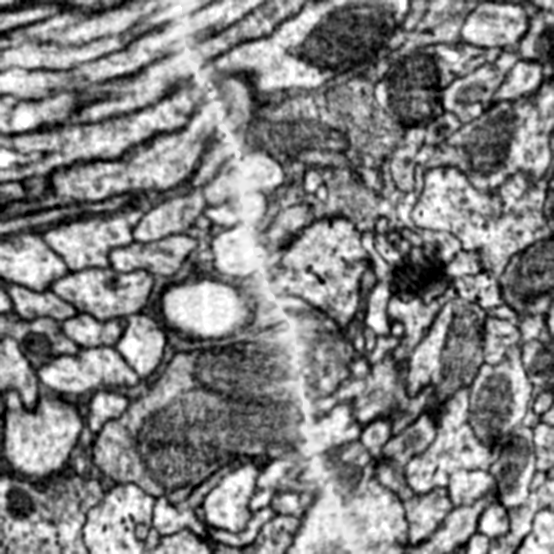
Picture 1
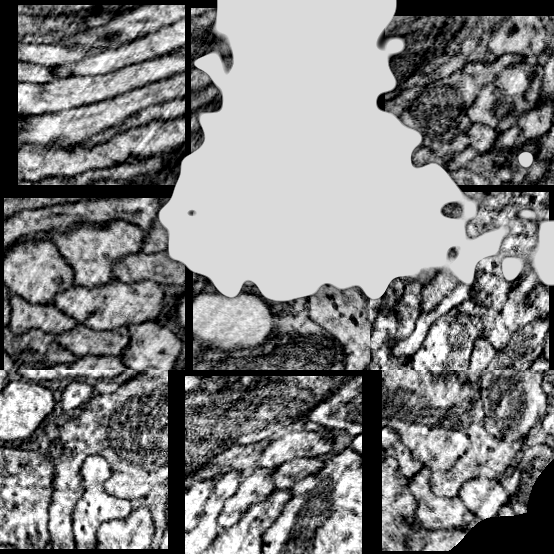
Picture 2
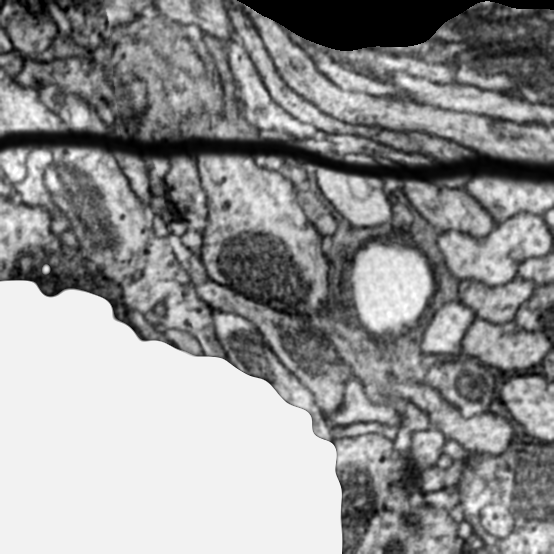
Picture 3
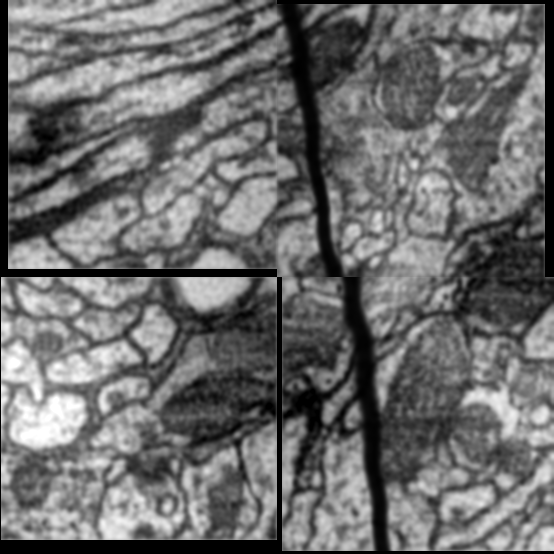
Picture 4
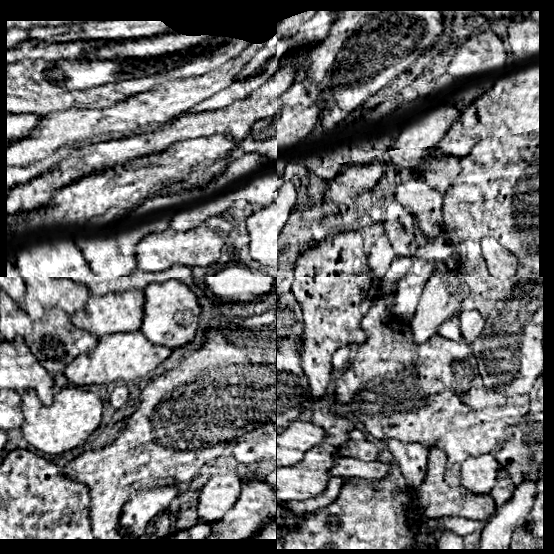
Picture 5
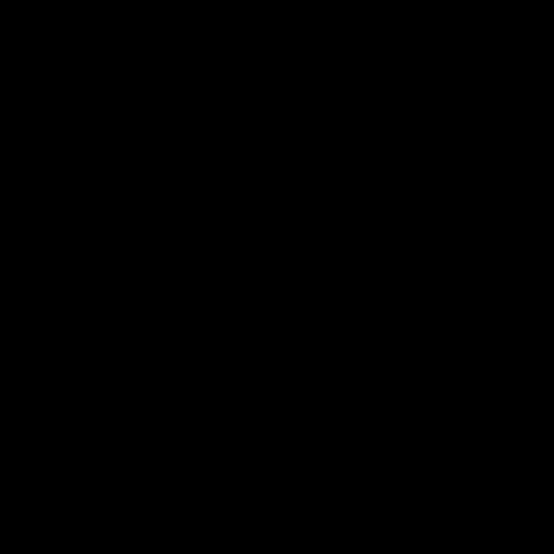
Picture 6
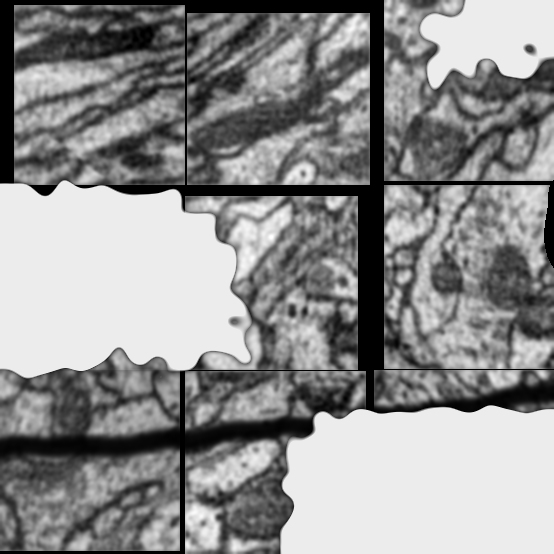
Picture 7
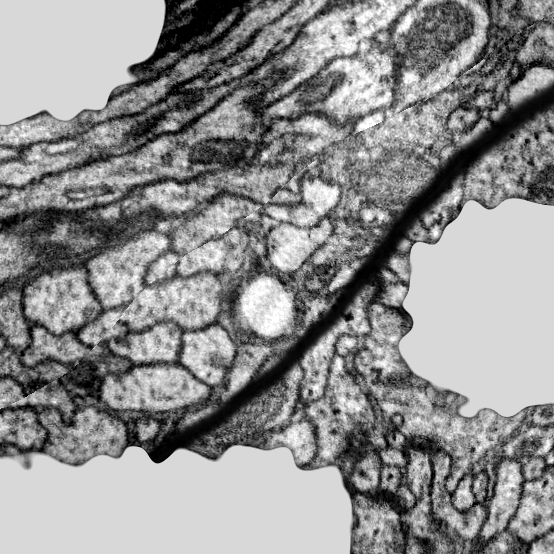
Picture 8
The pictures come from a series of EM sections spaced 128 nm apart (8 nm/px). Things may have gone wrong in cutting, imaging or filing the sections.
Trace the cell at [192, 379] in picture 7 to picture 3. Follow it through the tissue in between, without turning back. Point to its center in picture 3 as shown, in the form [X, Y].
[448, 325]

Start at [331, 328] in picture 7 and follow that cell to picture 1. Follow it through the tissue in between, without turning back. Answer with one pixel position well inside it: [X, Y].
[325, 265]

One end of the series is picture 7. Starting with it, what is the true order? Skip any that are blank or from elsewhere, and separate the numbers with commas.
7, 8, 5, 2, 1, 4, 3

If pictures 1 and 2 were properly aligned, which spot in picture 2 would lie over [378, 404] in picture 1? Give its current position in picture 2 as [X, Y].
[394, 402]

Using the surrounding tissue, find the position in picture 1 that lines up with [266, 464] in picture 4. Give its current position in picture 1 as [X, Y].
[243, 496]

